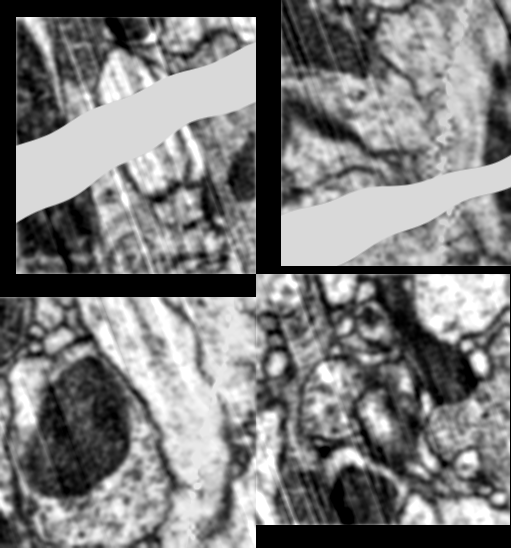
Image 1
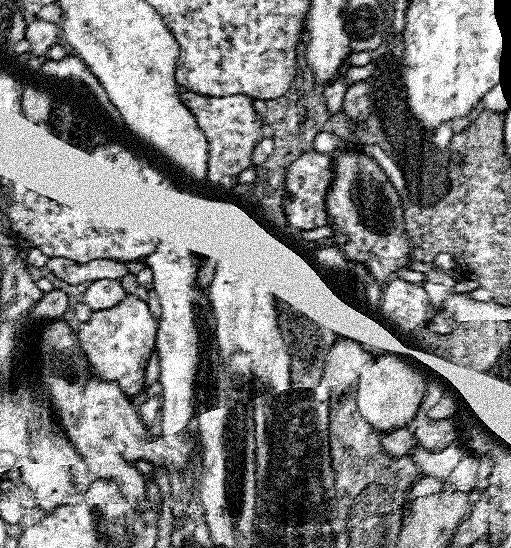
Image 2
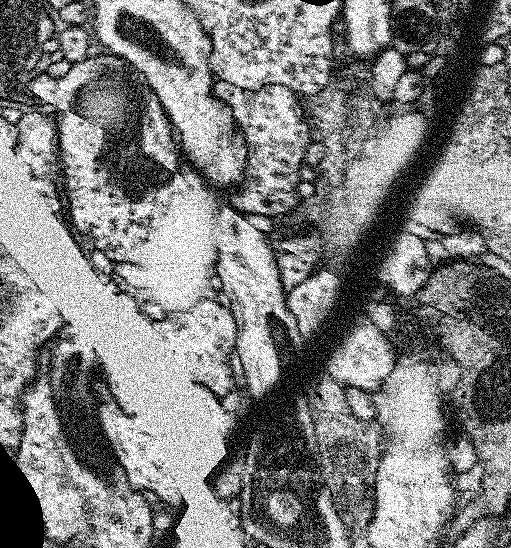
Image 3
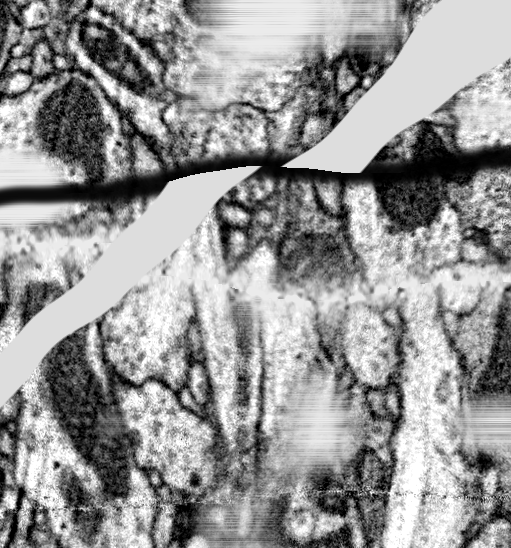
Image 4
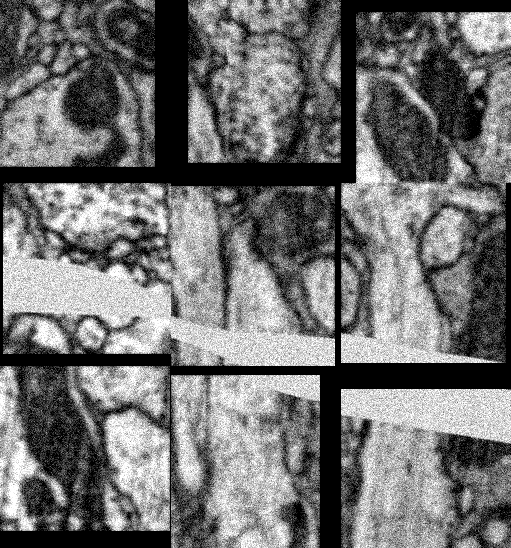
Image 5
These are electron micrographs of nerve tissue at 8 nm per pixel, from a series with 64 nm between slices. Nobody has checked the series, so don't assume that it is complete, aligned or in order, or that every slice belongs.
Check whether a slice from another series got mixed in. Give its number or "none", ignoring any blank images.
none

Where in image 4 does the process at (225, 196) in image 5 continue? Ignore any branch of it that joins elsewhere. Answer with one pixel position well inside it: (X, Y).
(232, 216)

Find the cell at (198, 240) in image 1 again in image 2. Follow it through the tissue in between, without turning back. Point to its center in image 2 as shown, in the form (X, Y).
(442, 463)

